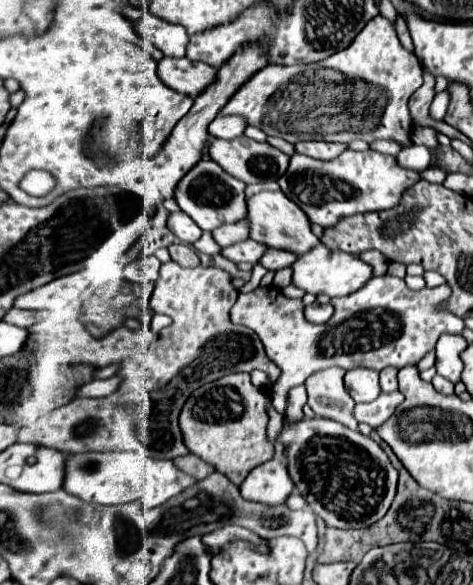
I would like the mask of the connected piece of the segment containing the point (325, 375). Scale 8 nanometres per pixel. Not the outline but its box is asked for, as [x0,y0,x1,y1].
[308,368,358,430]

